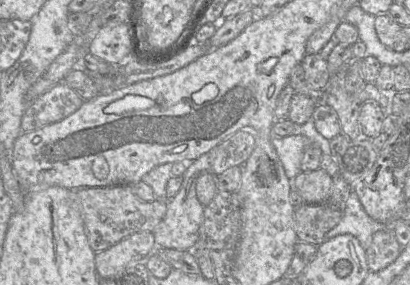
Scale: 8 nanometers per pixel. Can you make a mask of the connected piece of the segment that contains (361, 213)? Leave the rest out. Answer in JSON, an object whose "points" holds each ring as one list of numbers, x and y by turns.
{"points":[[351,192,347,201,342,219,323,238,323,242,341,234,351,234,360,242,361,246,368,248,372,243,373,234,387,225,371,218,363,208,355,192]]}

